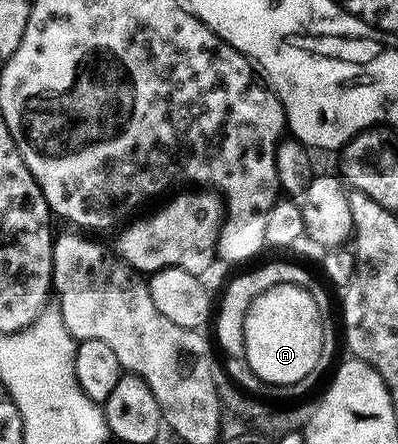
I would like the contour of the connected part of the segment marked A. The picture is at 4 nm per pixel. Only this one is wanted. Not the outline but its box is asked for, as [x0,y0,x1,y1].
[244,284,326,384]

